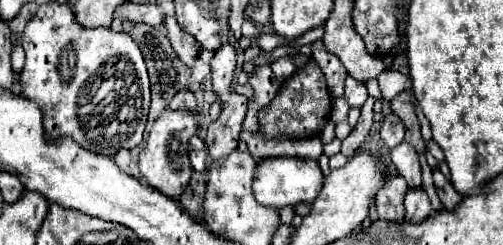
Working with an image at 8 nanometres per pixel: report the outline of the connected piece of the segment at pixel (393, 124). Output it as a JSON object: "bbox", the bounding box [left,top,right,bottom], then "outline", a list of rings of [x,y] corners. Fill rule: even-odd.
{"bbox":[381,114,405,148],"outline":[[[397,114],[387,116],[381,126],[381,140],[385,142],[385,146],[395,148],[397,144],[403,142],[403,136],[405,136],[405,128],[403,128],[403,122],[399,120],[399,116]]]}

